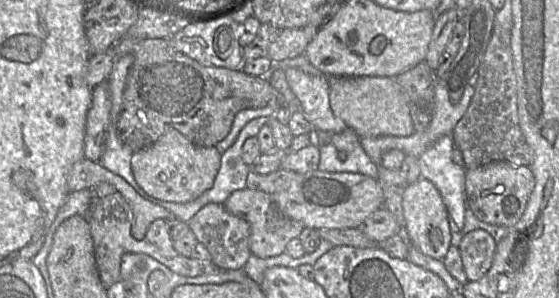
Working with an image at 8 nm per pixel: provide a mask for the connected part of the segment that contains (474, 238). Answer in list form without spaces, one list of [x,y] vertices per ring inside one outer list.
[[[476,229],[462,236],[458,249],[468,281],[477,281],[492,265],[496,241],[487,231]]]

